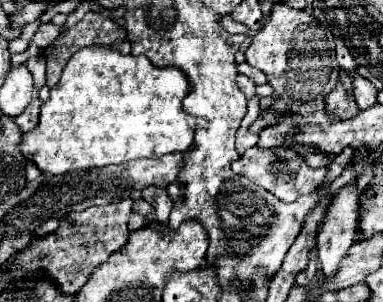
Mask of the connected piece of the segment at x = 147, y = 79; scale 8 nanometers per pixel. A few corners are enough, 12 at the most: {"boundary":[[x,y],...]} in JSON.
{"boundary":[[82,48],[20,152],[50,176],[184,152],[186,74]]}

